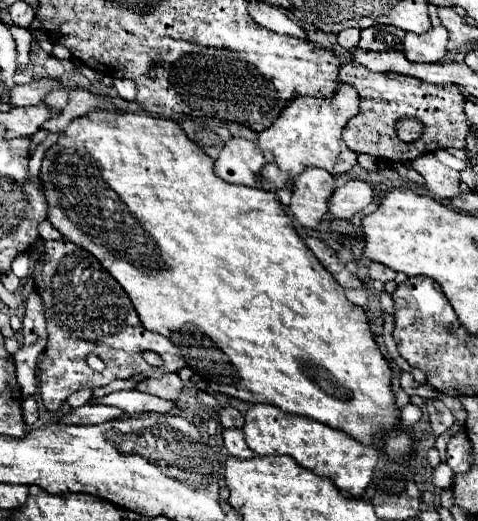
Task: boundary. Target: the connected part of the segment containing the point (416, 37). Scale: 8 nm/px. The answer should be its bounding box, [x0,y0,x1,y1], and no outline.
[403,26,449,62]

